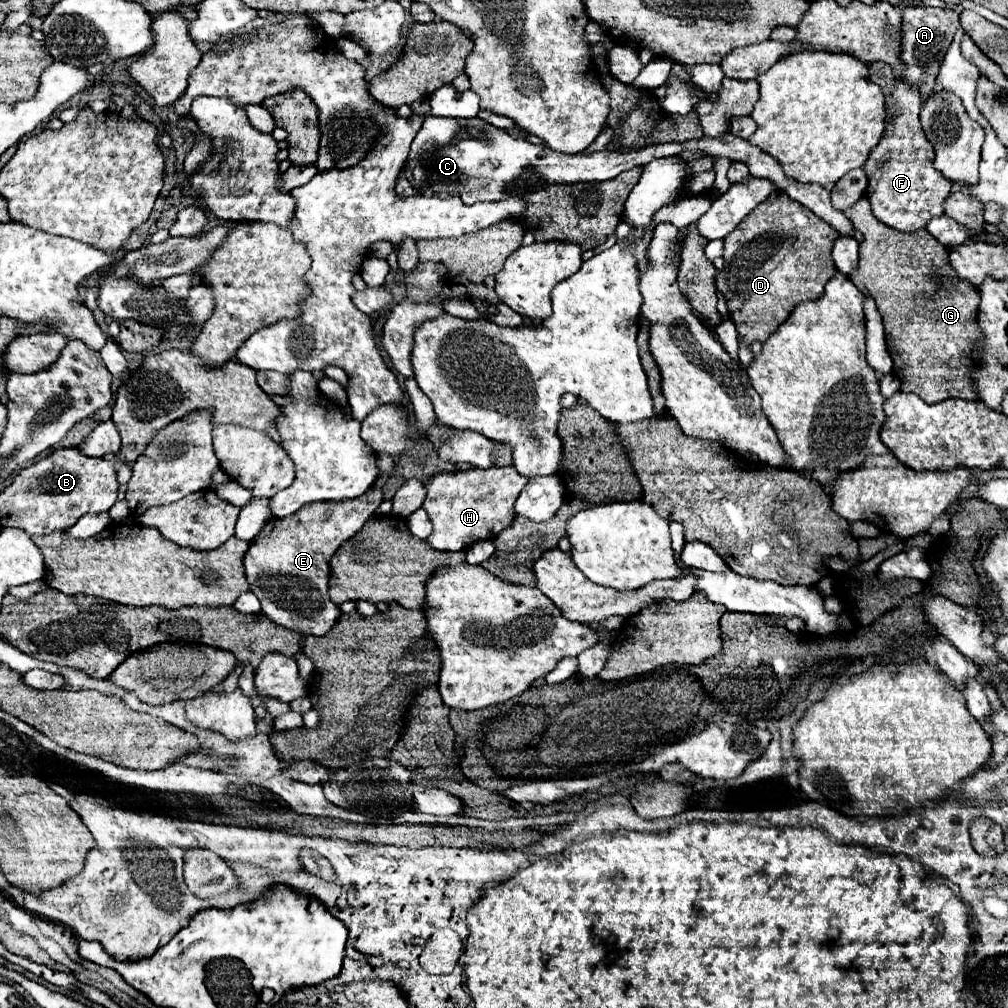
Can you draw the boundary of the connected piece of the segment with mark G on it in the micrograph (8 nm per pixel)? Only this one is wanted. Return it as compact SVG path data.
M861 197L843 213L861 231L859 261L849 277L875 299L893 359L893 373L901 379L901 391L911 391L925 403L949 397L975 401L977 393L969 373L975 361L973 347L983 337L975 319L979 291L965 281L955 281L949 291L935 287L935 273L949 273L951 265L947 261L947 247L927 229L905 233L881 223L873 215L867 197Z

